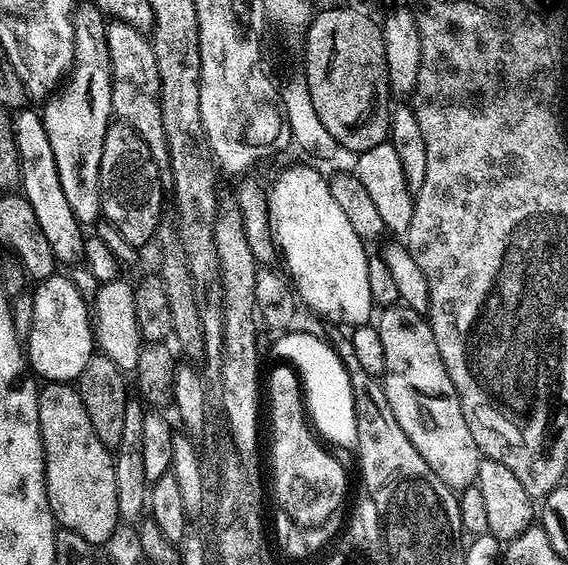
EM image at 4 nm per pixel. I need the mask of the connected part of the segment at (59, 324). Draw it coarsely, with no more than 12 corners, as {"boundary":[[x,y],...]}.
{"boundary":[[67,275],[35,285],[26,364],[79,381],[94,354],[89,301]]}

